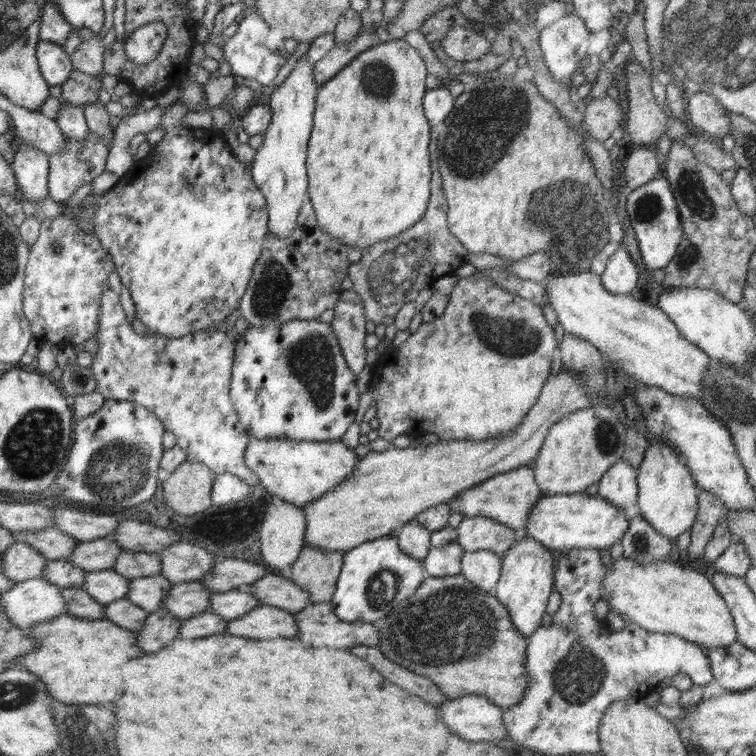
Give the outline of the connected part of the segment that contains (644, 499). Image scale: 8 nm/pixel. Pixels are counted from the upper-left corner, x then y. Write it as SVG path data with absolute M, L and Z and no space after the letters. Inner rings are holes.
M651 439L637 474L636 511L650 523L650 526L671 541L678 540L678 536L691 531L698 512L697 486L677 450L660 440Z

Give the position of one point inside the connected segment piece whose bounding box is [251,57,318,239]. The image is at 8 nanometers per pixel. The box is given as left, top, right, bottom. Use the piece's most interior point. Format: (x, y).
(279, 171)

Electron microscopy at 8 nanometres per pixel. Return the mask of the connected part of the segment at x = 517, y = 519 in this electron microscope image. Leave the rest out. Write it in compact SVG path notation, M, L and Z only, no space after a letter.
M525 466L492 476L452 498L452 501L446 504L450 508L450 514L490 517L522 534L527 527L530 511L542 496L544 492L536 485L533 470Z

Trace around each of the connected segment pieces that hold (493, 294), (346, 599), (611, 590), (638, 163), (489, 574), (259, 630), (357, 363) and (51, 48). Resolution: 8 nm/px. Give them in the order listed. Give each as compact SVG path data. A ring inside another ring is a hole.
M466 276L466 278L458 277L456 286L454 286L447 307L444 309L442 316L436 318L432 322L423 322L420 324L416 332L412 333L408 339L400 347L391 345L388 351L381 355L378 361L373 365L372 382L368 390L364 394L359 395L359 407L357 410L356 422L360 423L363 414L372 406L376 405L375 417L379 420L379 427L377 428L380 438L388 440L390 443L401 434L409 435L412 438L421 436L428 432L436 434L441 440L471 440L483 441L489 438L506 434L514 430L522 422L526 413L534 403L538 400L541 390L545 385L546 379L550 376L552 363L552 355L557 350L556 339L554 338L554 330L542 313L542 309L535 302L526 300L517 294L508 292L506 289L499 287L489 279L476 276Z
M394 535L360 544L343 557L343 565L331 598L334 615L346 623L374 623L390 615L402 600L409 599L425 580L423 563L400 550Z
M624 556L612 560L603 580L609 611L622 614L626 622L636 623L650 632L670 633L697 644L705 651L710 648L730 648L737 641L737 630L723 596L710 580L676 564L675 558L656 562L637 562Z
M644 147L626 157L626 166L624 165L626 189L633 190L660 176L657 154L655 147Z
M488 550L463 552L461 575L478 588L494 595L501 573L501 559L502 557Z
M258 605L242 617L236 618L226 624L225 633L232 636L241 636L244 638L256 638L256 640L274 640L282 636L282 638L296 638L299 635L296 620L293 613L286 612L281 608L271 607L268 605Z
M344 292L333 309L335 313L330 325L337 336L348 368L358 376L367 365L367 349L364 347L367 318L363 302L354 292Z
M40 39L36 45L36 57L42 77L52 86L66 82L73 70L71 58L63 47L49 41Z

